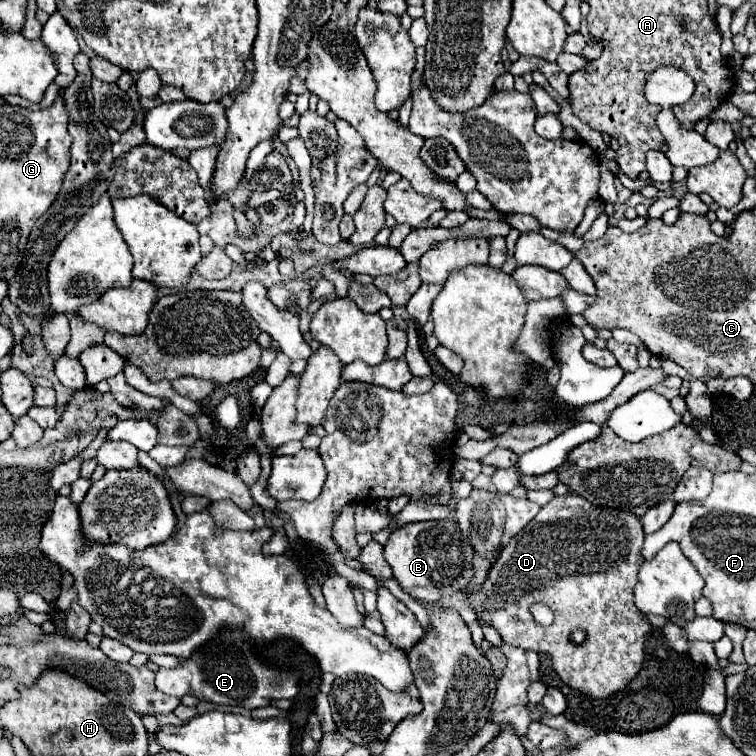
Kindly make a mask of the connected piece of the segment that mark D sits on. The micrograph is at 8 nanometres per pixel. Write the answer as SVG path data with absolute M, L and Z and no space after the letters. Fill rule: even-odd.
M575 493L555 497L509 541L491 565L485 583L467 595L467 603L475 609L477 619L491 625L507 645L551 655L553 667L565 685L581 691L581 695L589 699L609 699L641 669L643 641L651 631L649 623L633 603L633 587L637 585L637 571L641 565L639 559L643 559L643 537L645 533L639 517L627 511L595 507ZM533 603L545 603L551 607L555 615L553 625L543 627L533 619L529 611ZM571 629L581 629L587 639L581 645L573 645L569 641Z

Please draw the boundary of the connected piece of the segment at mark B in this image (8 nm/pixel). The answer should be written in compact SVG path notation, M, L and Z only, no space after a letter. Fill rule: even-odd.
M455 519L411 523L407 527L393 531L385 545L385 561L391 565L393 577L399 581L399 585L405 593L409 593L413 599L417 599L421 603L435 603L457 591L465 591L469 581L473 579L473 555L475 555L475 551L471 547L471 543L467 543L467 539L463 539L463 533L459 531L459 525Z

